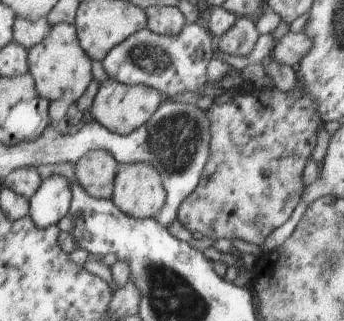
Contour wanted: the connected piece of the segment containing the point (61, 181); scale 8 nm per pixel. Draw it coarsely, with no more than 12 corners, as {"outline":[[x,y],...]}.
{"outline":[[63,176],[42,179],[28,199],[27,216],[48,228],[69,212]]}

